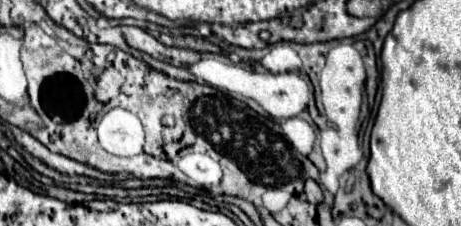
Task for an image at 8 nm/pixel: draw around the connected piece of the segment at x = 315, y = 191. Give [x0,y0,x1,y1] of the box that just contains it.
[305,179,323,205]

